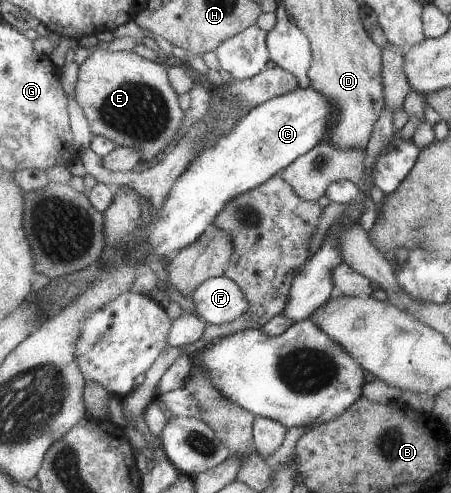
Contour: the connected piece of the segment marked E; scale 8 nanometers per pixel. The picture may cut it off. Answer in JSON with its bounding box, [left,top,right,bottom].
[76,45,186,162]

